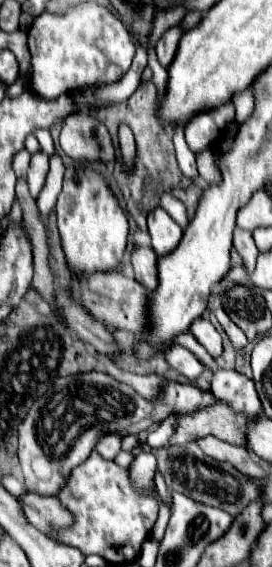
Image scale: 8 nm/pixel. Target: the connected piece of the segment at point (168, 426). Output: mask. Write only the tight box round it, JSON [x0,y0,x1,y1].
[147,415,177,449]

